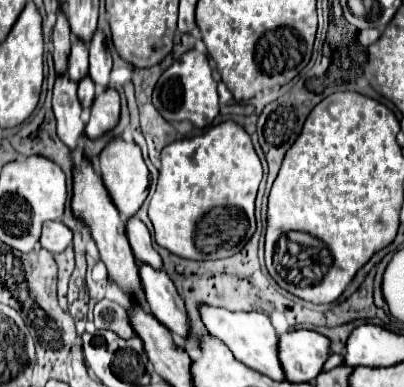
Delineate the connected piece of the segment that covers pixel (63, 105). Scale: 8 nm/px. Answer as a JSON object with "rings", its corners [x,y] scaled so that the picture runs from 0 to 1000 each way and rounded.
{"rings":[[[141,196],[131,227],[131,289],[141,305],[141,346],[156,372],[176,388],[196,382],[196,362],[210,341],[210,315],[200,310],[200,269],[191,258],[191,217],[166,196]]]}

